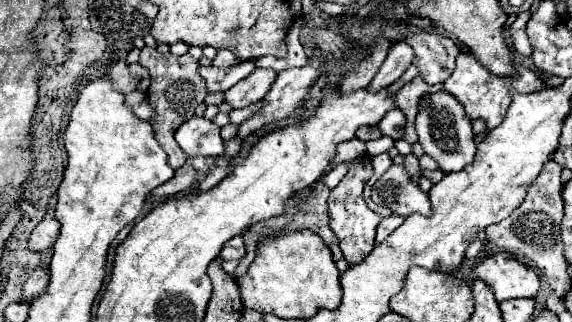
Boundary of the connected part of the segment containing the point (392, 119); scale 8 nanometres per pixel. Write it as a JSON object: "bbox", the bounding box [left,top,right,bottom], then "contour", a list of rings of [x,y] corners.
{"bbox":[378,110,406,140],"contour":[[[392,110],[390,114],[386,114],[382,118],[378,128],[382,135],[389,136],[392,140],[398,140],[404,134],[404,124],[406,124],[406,118],[404,118],[402,110]]]}

